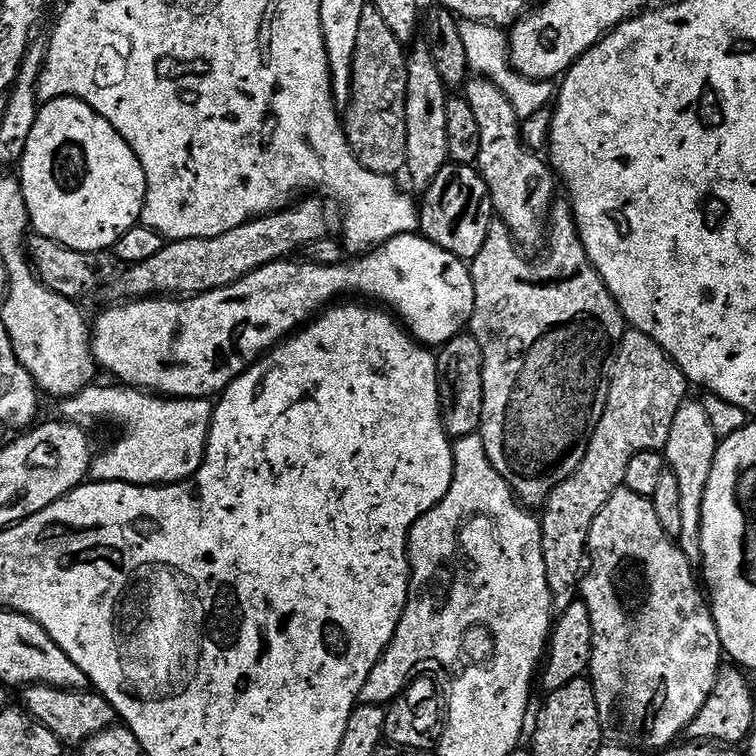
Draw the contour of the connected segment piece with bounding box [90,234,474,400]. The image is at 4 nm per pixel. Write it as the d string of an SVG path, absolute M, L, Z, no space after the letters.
M413 234L410 236L395 236L393 240L388 240L381 244L379 248L361 255L361 260L349 259L342 264L335 264L327 268L321 264L310 264L299 262L300 264L288 264L292 262L277 262L268 264L265 268L254 270L246 278L234 282L225 288L219 288L213 292L204 292L201 296L191 298L149 298L146 300L134 300L124 302L121 308L108 308L100 317L97 318L96 324L91 325L90 339L92 341L92 358L97 365L100 364L112 376L117 376L121 385L137 390L143 390L149 394L159 394L164 398L179 398L182 400L198 400L201 398L212 398L224 391L229 384L233 384L250 365L255 364L265 352L276 347L285 338L291 337L297 330L305 327L323 309L341 298L364 298L360 296L369 296L369 301L379 302L385 309L391 310L398 317L399 323L407 328L408 333L412 335L413 340L418 344L425 346L443 346L449 344L458 335L461 335L469 327L474 310L474 282L469 265L458 257L442 250L437 244L432 244L425 240L423 235Z

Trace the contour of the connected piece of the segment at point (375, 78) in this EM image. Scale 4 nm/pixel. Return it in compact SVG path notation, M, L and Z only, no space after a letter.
M367 6L366 16L359 20L358 40L355 48L360 43L360 56L372 56L372 58L358 58L353 62L352 68L352 92L358 92L358 96L352 96L356 100L356 108L350 113L351 134L348 140L354 140L352 150L358 150L358 162L366 162L371 172L377 170L394 170L397 174L405 171L402 158L402 124L398 118L406 120L406 78L408 77L408 57L405 45L390 31L390 26L378 14L374 7Z

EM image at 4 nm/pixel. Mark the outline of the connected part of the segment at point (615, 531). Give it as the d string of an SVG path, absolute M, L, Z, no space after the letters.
M623 487L623 488L620 488L620 489L619 489L619 490L618 490L618 491L616 491L616 493L615 493L615 494L613 494L613 495L612 495L612 497L610 497L610 499L608 499L608 501L606 501L606 502L605 502L605 503L604 503L604 505L603 505L603 506L602 506L602 510L601 510L601 511L600 511L600 513L599 513L599 514L598 514L598 518L594 518L594 526L590 526L590 530L589 530L589 531L588 531L588 554L587 554L587 557L586 557L586 564L587 564L587 568L586 568L586 575L585 575L585 576L584 576L584 577L583 577L583 580L582 580L582 583L581 583L581 585L580 585L580 587L579 587L579 589L578 589L578 592L579 592L579 595L580 595L580 596L581 596L581 597L582 597L582 599L583 599L583 602L584 602L584 604L585 604L585 606L586 606L586 607L588 607L588 609L589 609L589 610L590 610L590 622L591 622L591 623L592 623L592 629L593 629L593 630L594 630L594 638L593 638L593 639L592 639L592 663L591 663L591 665L590 665L590 679L591 679L591 682L592 682L592 685L593 685L593 686L594 686L594 694L595 694L595 695L596 695L596 701L597 701L597 702L598 702L598 714L599 714L599 715L600 715L600 724L601 724L601 725L602 725L602 727L603 727L603 728L604 728L604 731L605 731L605 733L607 733L607 735L608 735L608 736L609 736L609 737L611 737L611 739L612 739L612 740L613 740L613 741L615 741L615 743L618 743L618 744L627 744L627 745L629 745L629 746L631 746L631 747L633 747L633 748L635 748L635 749L637 749L637 750L643 750L643 748L661 748L661 750L664 750L664 749L667 749L667 748L668 748L668 747L669 747L669 746L672 746L672 745L675 745L675 744L676 744L676 743L677 743L677 741L679 741L679 740L680 740L680 739L681 739L681 737L680 737L680 738L679 738L679 736L680 736L680 732L681 732L681 736L682 736L682 733L685 733L685 732L686 732L686 731L687 731L687 728L688 728L688 726L689 726L689 724L691 724L691 722L692 722L692 720L693 720L693 719L694 719L694 718L695 718L695 717L696 717L696 715L697 715L697 714L698 714L698 710L702 710L702 706L703 706L703 705L704 705L704 703L705 703L705 702L706 702L706 698L708 698L708 697L709 697L709 696L710 696L710 694L711 694L711 693L712 693L712 690L713 690L713 688L714 688L714 686L715 686L715 685L716 685L716 678L717 678L717 676L719 676L719 675L720 675L720 673L721 673L721 671L722 671L722 663L721 663L721 664L720 664L720 656L721 656L721 657L722 657L722 649L721 649L721 647L720 647L720 635L719 635L719 634L718 634L718 626L717 626L717 625L716 625L716 623L715 623L715 622L714 622L714 618L713 618L713 617L712 617L712 610L711 610L711 607L710 607L710 604L709 604L709 601L708 601L708 600L707 600L707 599L706 599L706 596L705 596L705 593L704 593L704 592L703 592L703 591L702 591L702 588L701 588L701 592L702 592L702 593L700 593L700 588L699 588L699 586L698 586L698 585L696 585L696 576L697 576L697 580L698 580L698 572L697 572L697 569L696 569L696 568L695 568L695 567L694 567L694 565L693 565L693 564L692 564L692 563L690 563L690 562L689 562L689 560L688 560L688 559L687 559L687 558L686 558L686 554L685 554L685 553L684 553L684 552L683 552L683 551L682 551L682 550L681 550L681 548L680 548L680 545L679 545L679 543L677 543L677 541L676 541L676 540L675 540L675 539L673 539L673 537L671 537L671 536L668 536L668 535L667 535L667 534L666 534L666 530L665 530L665 529L664 529L664 527L663 527L663 526L662 526L662 522L658 522L658 514L654 514L654 506L653 506L653 505L652 505L652 502L651 502L651 499L649 499L649 497L646 497L646 496L639 496L639 495L638 495L638 494L634 494L634 493L633 493L633 492L632 492L632 491L630 491L630 490L629 490L629 488L625 488L625 487Z

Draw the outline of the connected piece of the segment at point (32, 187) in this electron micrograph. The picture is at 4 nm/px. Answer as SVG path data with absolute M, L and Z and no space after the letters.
M63 96L57 100L41 103L40 113L34 122L34 130L30 130L30 142L26 142L26 154L20 159L18 165L18 179L22 186L22 194L26 198L31 231L37 236L45 236L67 248L73 248L79 252L108 252L115 249L118 238L122 238L122 234L126 234L141 223L140 215L144 209L144 199L148 189L142 162L138 162L134 150L122 138L122 134L118 134L118 130L114 130L114 126L106 122L106 118L102 118L89 104L73 96Z

